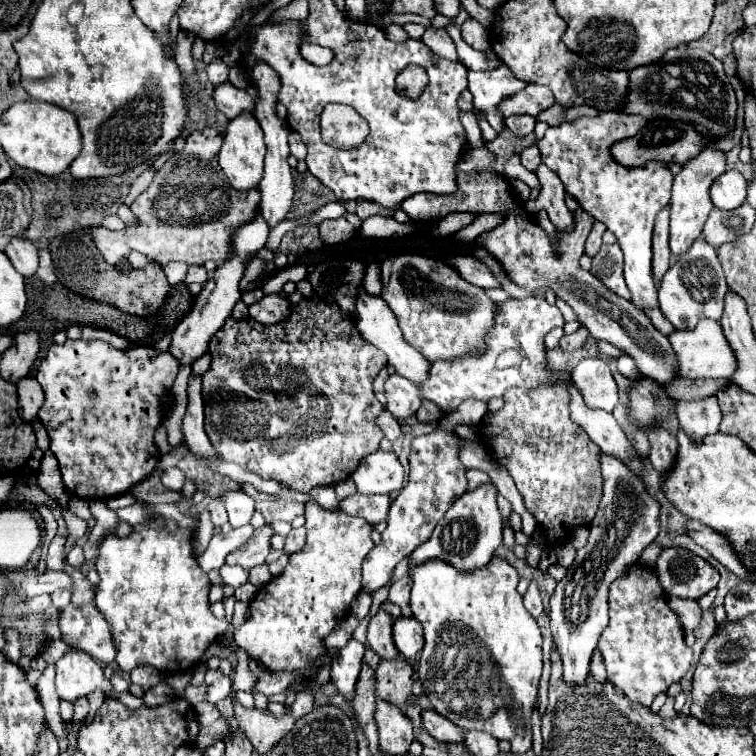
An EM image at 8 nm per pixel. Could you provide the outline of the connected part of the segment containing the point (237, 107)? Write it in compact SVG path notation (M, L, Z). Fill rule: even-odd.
M223 82L221 86L213 88L213 98L215 98L217 108L227 118L235 118L243 110L253 112L253 98L245 90L235 88L231 82Z

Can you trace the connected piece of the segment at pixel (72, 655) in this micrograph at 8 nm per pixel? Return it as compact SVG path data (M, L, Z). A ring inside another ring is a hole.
M69 650L65 656L61 656L55 662L55 668L57 668L55 688L61 700L75 702L77 698L89 696L93 690L99 688L105 694L123 700L127 708L139 708L143 704L141 698L129 692L125 692L123 696L115 694L109 680L105 680L103 676L103 668L93 658L89 658L89 654L81 654L79 650Z

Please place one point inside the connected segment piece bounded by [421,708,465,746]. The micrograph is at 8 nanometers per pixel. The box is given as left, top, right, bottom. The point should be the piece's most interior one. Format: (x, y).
(440, 728)

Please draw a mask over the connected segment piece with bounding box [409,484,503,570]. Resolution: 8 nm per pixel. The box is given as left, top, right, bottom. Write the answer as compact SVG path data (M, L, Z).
M483 484L477 490L463 494L447 512L445 518L435 526L431 538L419 546L409 560L411 562L425 562L425 560L445 560L457 570L475 570L485 566L495 548L501 544L503 534L503 520L497 508L497 488L493 484Z

